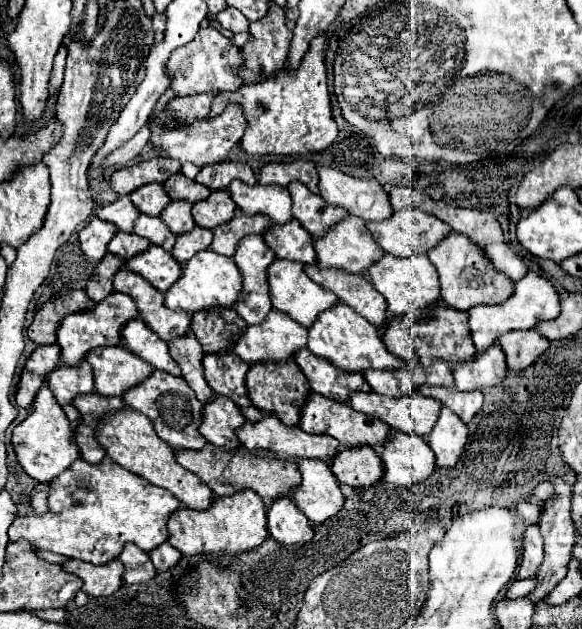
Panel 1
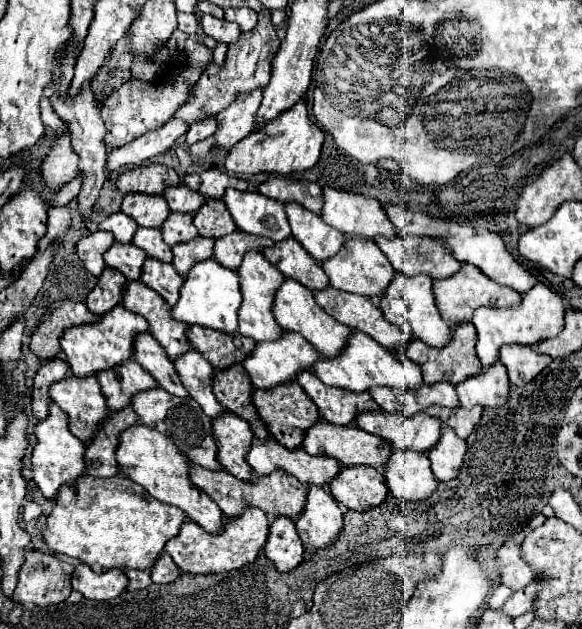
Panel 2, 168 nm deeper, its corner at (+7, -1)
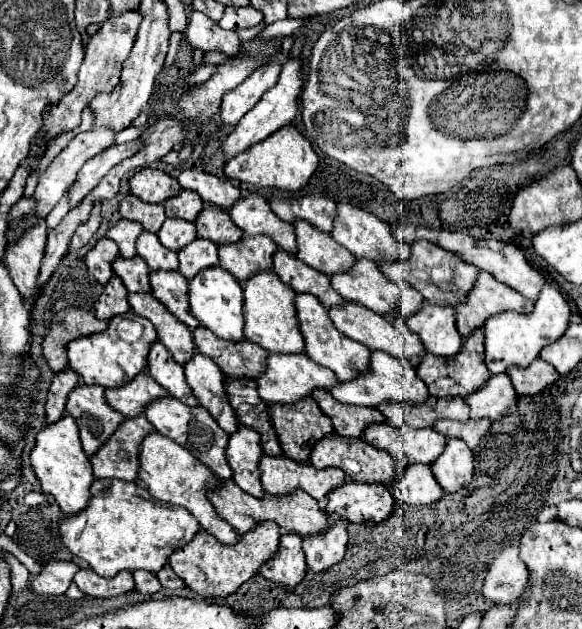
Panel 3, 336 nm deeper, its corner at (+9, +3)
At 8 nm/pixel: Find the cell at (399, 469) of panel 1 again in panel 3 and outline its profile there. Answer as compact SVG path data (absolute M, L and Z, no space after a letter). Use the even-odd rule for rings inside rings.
M412 463L404 471L399 468L397 471L402 473L398 473L394 479L392 493L398 501L408 505L430 505L444 495L442 487L430 471L430 465Z

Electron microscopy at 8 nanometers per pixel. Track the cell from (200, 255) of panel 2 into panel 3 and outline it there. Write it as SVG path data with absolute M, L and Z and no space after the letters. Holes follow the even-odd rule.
M198 237L178 251L178 259L180 259L178 271L186 279L192 279L196 275L196 271L218 265L218 247L216 247L216 243Z

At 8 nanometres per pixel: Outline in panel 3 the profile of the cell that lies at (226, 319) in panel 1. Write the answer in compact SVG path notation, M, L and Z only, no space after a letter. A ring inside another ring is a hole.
M196 327L192 331L196 349L210 357L226 377L250 377L256 379L258 371L264 371L264 363L268 351L260 345L250 343L248 339L242 341L222 341L206 327Z

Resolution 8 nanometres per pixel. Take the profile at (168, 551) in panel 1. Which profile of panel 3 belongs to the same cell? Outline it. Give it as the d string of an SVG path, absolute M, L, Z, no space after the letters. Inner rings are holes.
M164 565L164 569L160 569L156 573L156 577L158 577L160 585L166 587L166 589L180 589L180 587L184 587L184 581L172 571L170 565Z

